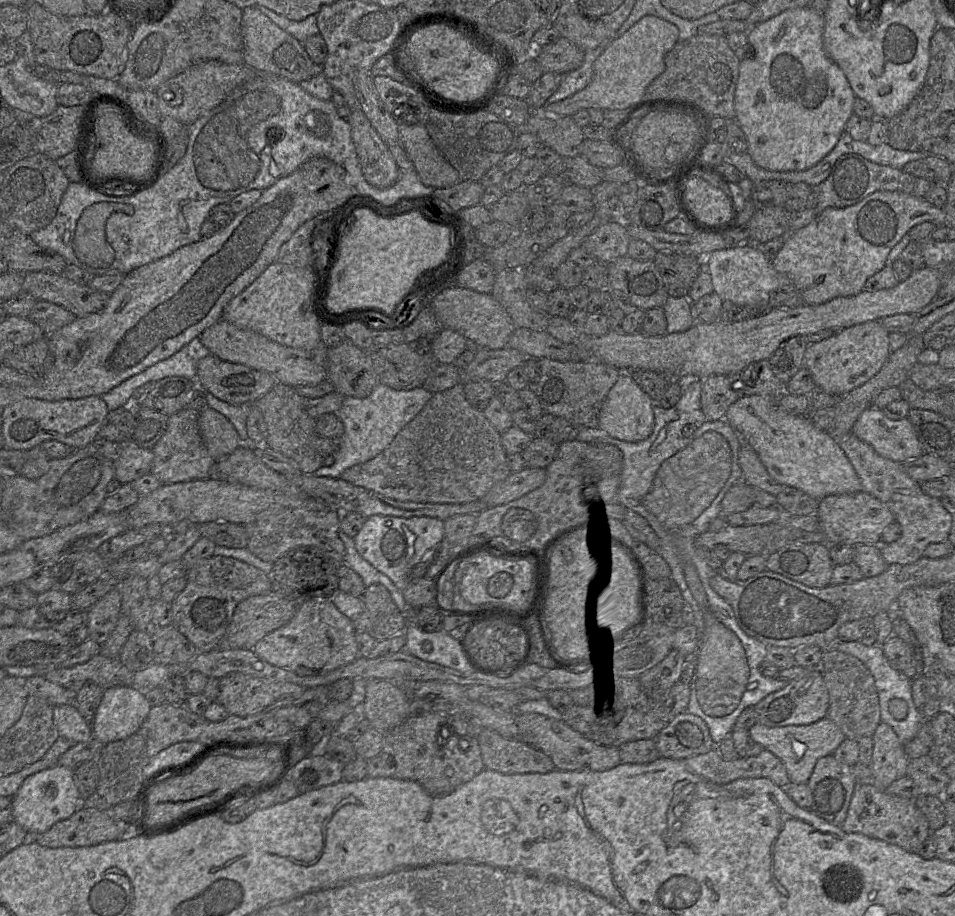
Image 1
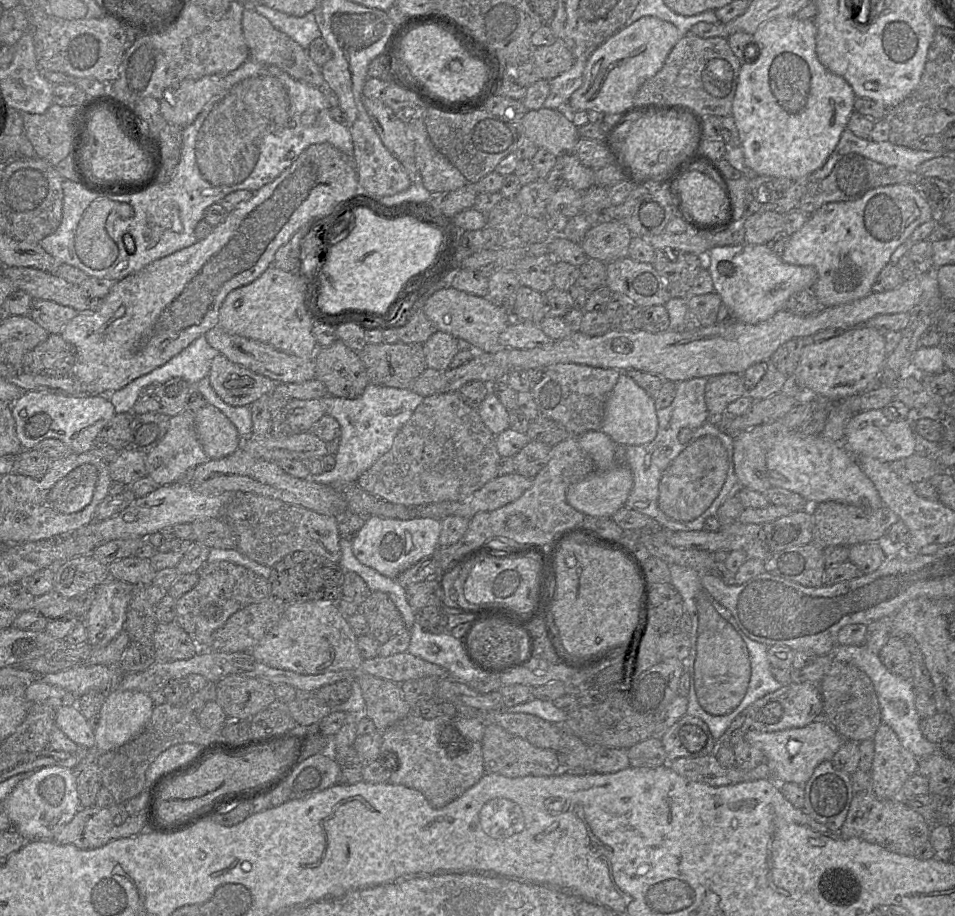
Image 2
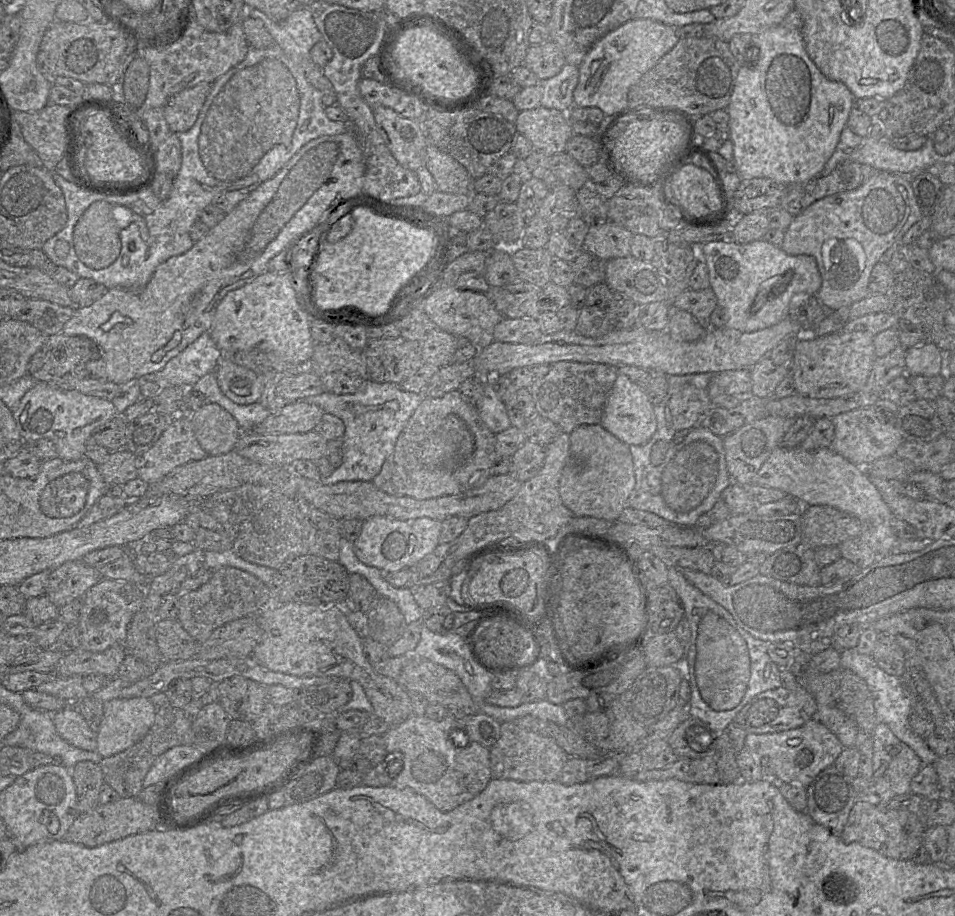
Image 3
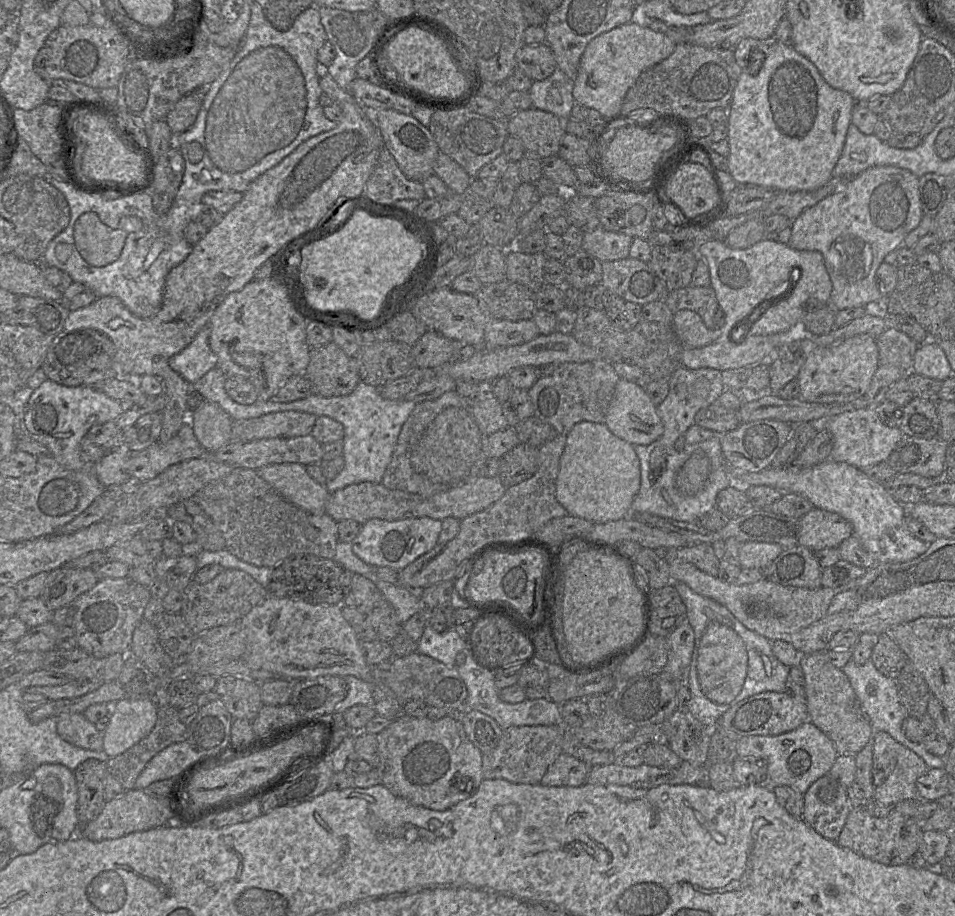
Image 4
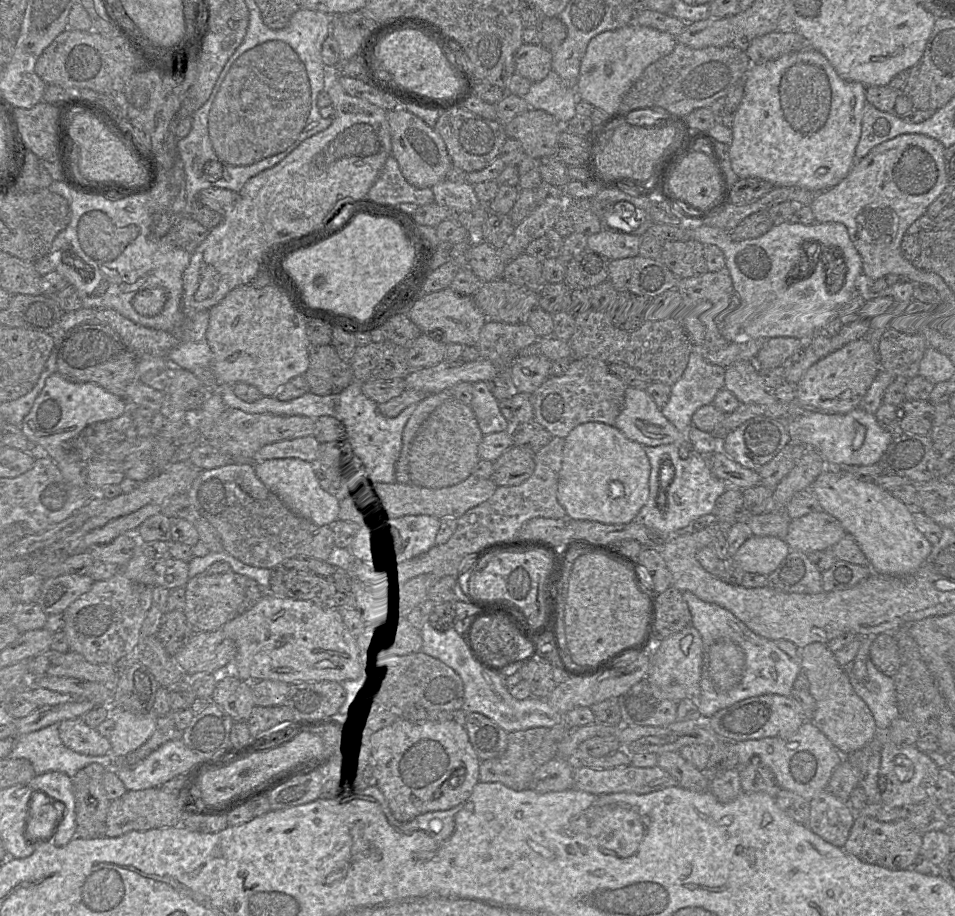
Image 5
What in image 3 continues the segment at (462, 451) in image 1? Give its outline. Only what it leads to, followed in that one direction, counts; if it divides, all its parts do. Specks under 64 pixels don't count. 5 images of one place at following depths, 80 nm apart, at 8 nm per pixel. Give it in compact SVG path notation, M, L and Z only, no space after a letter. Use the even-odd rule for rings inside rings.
M458 390L441 397L424 397L399 434L393 453L384 462L372 483L393 496L408 496L418 500L463 493L478 488L491 476L491 468L498 459L494 434L481 419L475 406L469 403ZM450 414L460 417L468 426L475 440L471 457L457 468L427 466L422 462L422 446Z

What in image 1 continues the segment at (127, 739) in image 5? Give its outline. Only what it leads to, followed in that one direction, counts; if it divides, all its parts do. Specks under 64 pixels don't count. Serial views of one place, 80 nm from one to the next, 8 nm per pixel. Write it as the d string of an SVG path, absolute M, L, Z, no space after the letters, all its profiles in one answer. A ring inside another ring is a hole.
M137 687L105 689L93 716L93 738L103 744L125 739L141 727L150 710L145 692Z

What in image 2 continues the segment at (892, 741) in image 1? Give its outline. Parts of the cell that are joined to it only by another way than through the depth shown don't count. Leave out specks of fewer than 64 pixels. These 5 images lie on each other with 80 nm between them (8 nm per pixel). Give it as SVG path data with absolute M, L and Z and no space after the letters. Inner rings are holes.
M880 724L872 740L872 792L881 799L899 798L904 783L918 772L919 759L903 747L887 724Z

